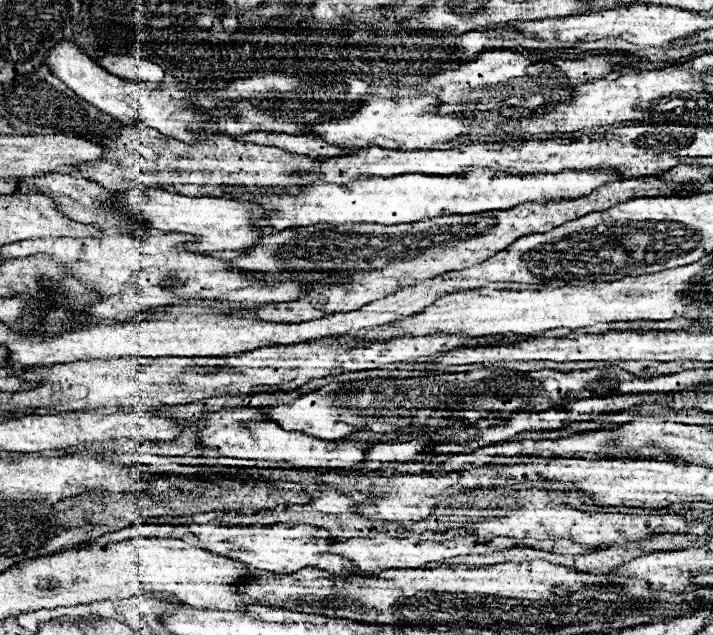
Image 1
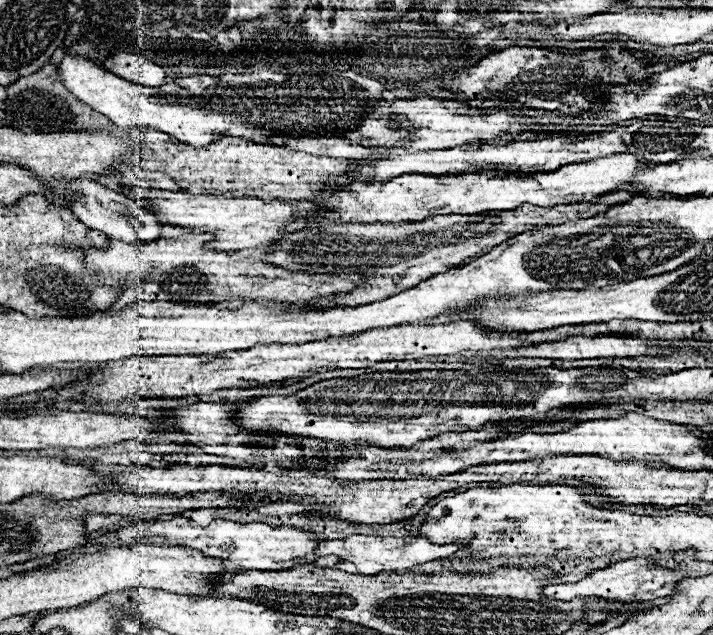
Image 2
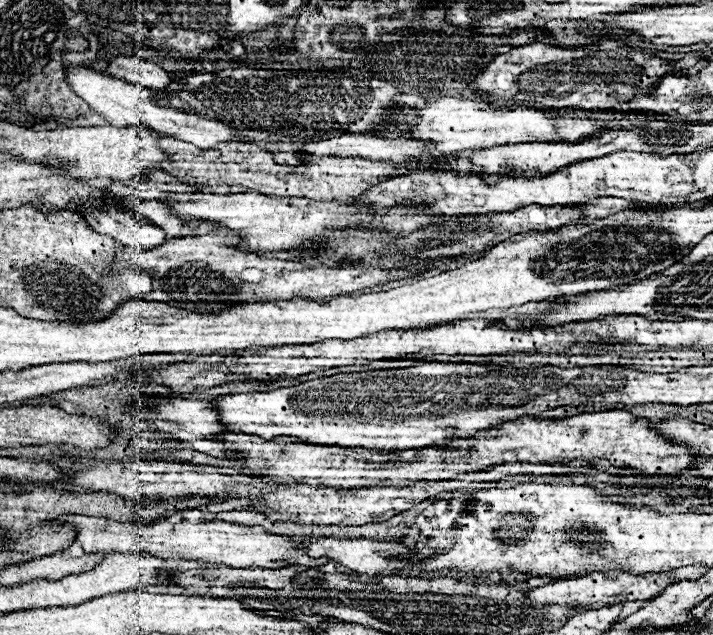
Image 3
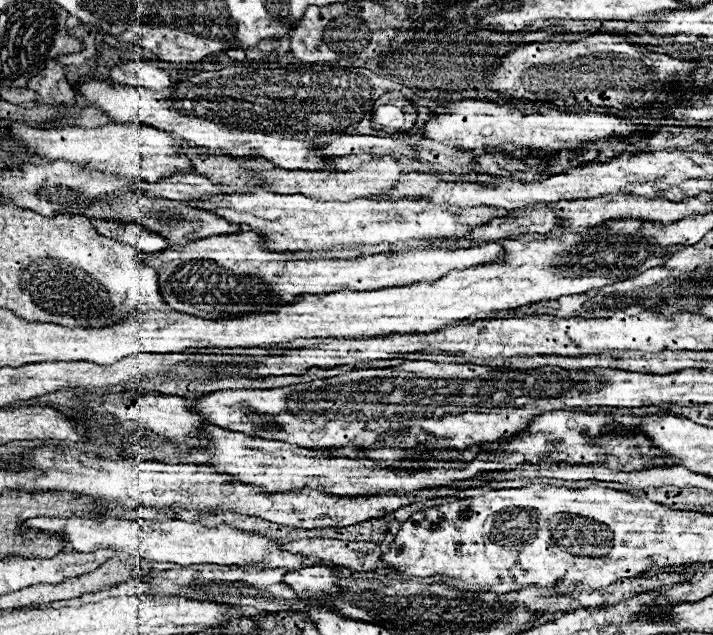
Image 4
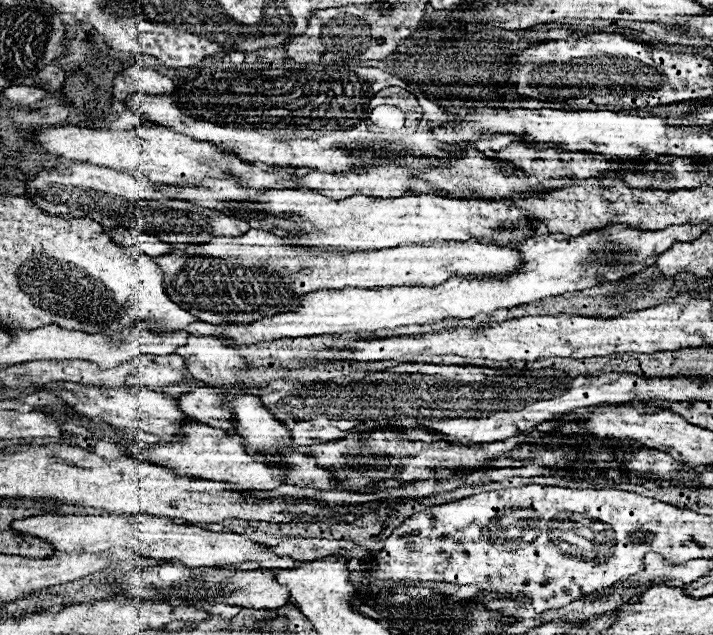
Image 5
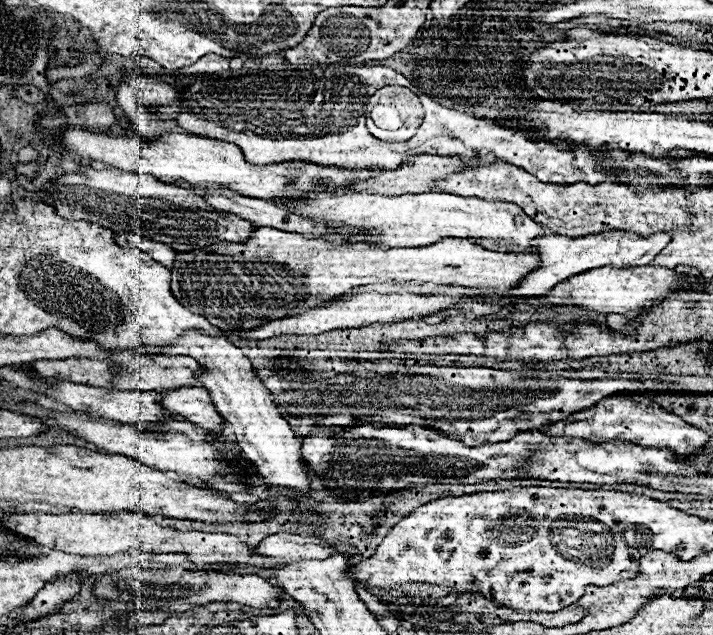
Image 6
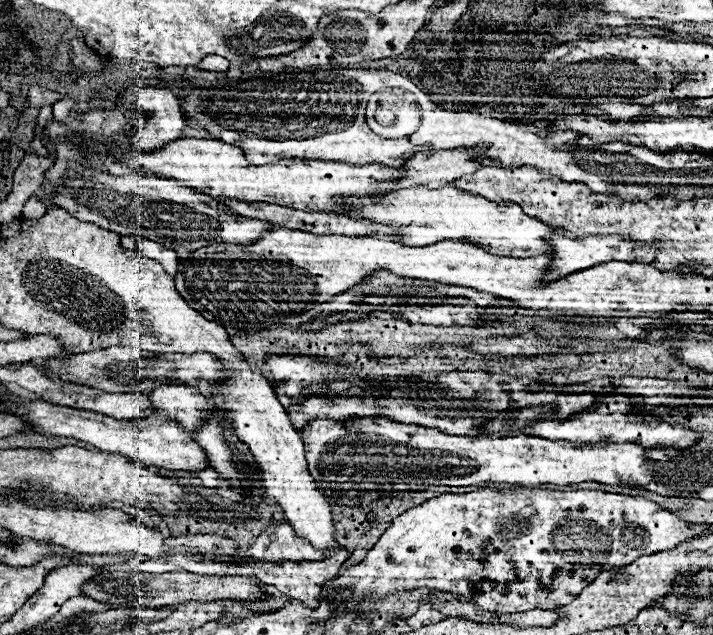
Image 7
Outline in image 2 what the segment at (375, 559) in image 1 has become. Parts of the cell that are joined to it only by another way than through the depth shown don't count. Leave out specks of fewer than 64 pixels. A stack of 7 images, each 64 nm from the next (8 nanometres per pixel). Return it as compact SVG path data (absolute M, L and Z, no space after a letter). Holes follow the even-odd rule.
M348 536L344 540L322 540L316 546L318 556L340 556L342 562L350 562L356 566L356 572L360 574L380 574L384 570L412 570L418 564L426 564L438 558L448 558L456 550L460 550L462 544L444 544L436 546L430 544L426 538L382 538L382 536Z

